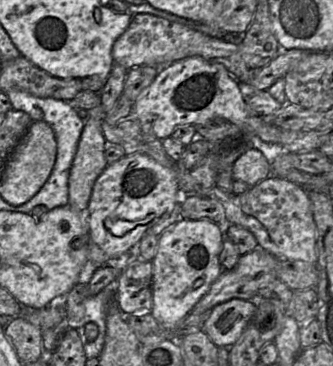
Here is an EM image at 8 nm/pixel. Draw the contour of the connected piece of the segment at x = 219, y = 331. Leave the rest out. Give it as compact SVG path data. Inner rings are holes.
M233 298L213 307L202 329L217 347L231 347L241 336L256 311L255 302Z

